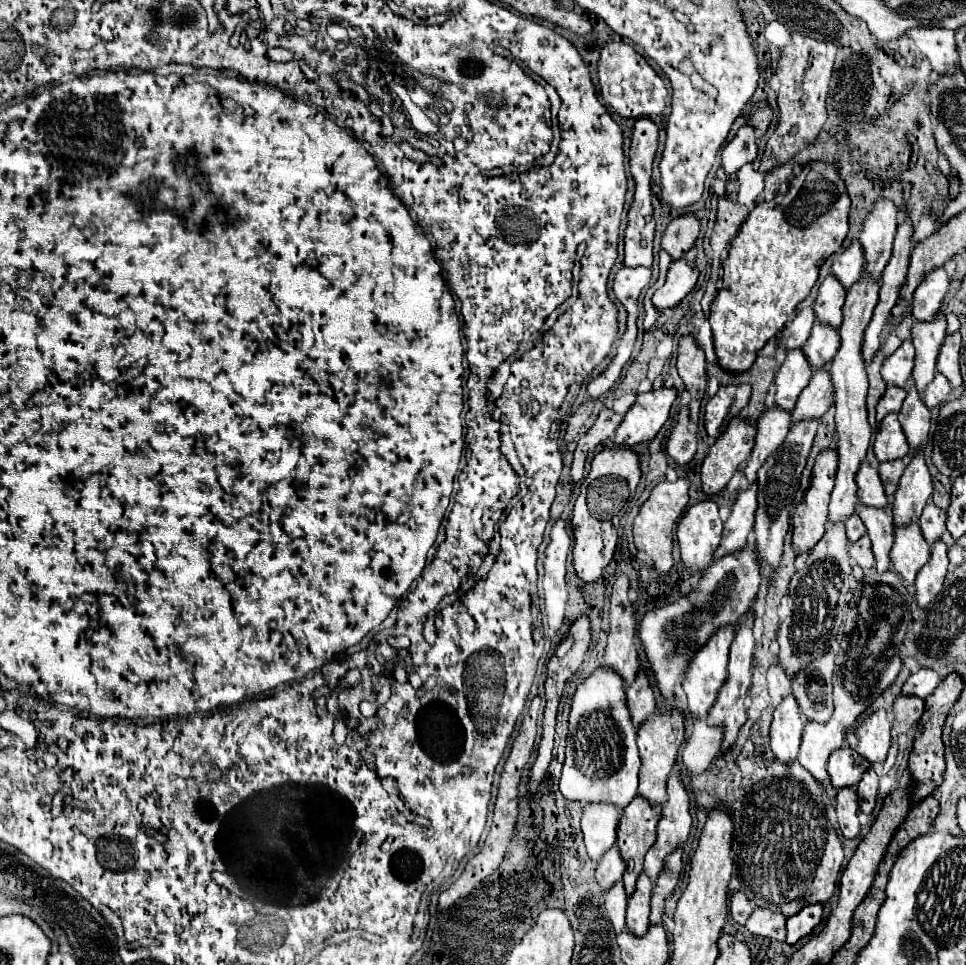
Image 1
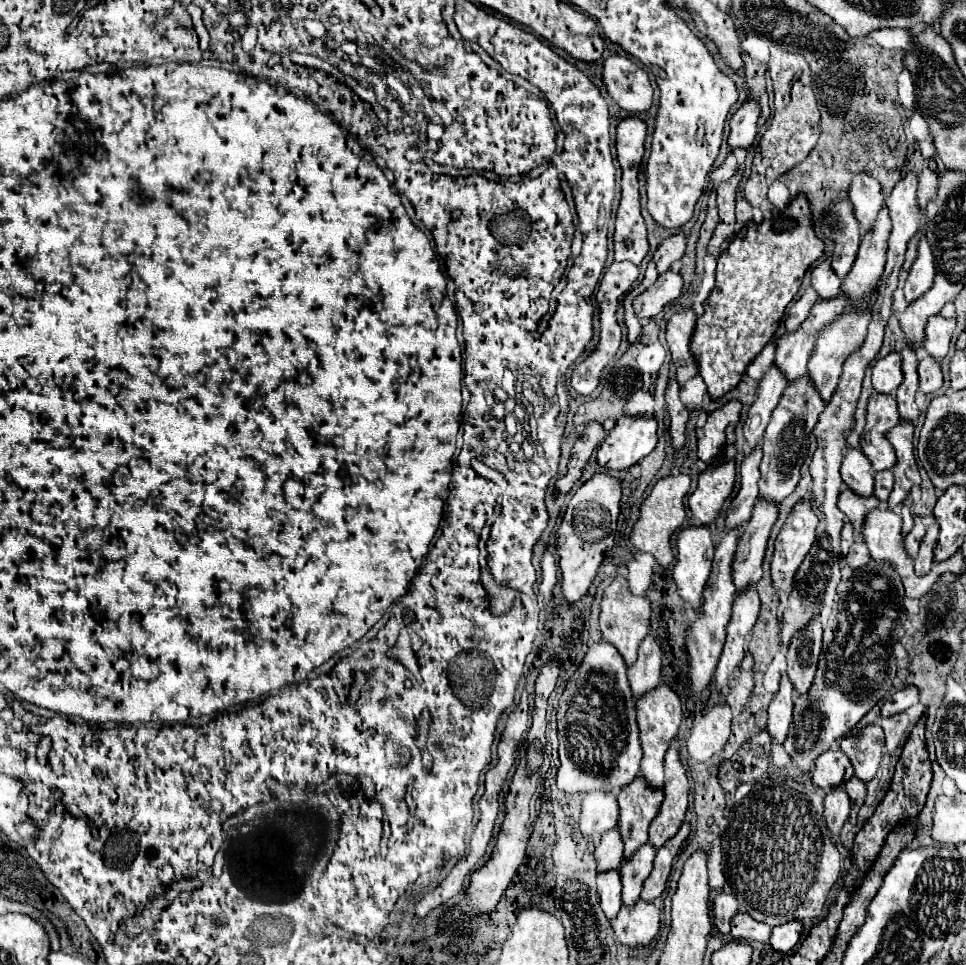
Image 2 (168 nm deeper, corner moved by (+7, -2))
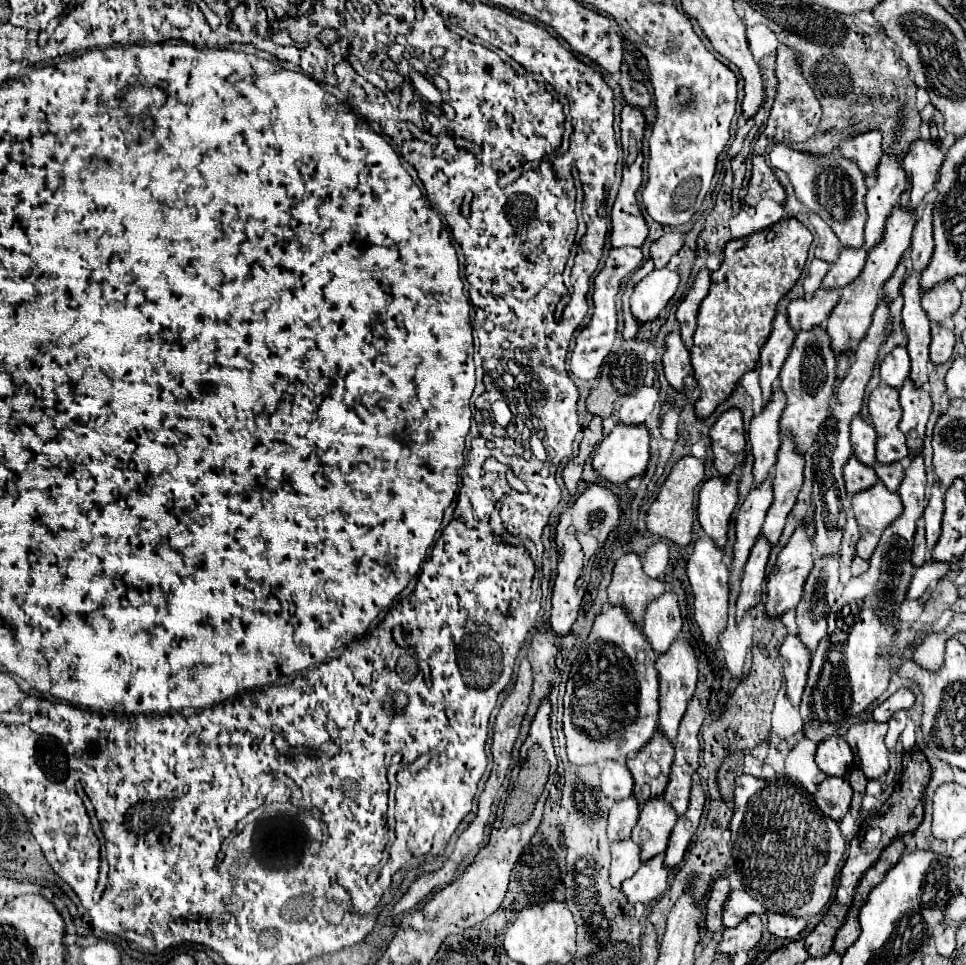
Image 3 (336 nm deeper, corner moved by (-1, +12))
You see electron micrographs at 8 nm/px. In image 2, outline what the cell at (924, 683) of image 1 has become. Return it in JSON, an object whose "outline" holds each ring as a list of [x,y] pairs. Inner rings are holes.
{"outline":[[[914,684],[904,686],[902,690],[894,692],[882,706],[882,716],[892,716],[908,710],[912,704],[918,704],[918,688]]]}

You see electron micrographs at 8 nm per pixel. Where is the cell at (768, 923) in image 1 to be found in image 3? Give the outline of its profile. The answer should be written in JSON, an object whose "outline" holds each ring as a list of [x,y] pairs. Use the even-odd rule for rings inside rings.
{"outline":[[[732,890],[728,894],[726,904],[724,904],[722,926],[724,928],[732,928],[738,922],[742,922],[744,916],[748,916],[748,914],[764,914],[764,912],[766,912],[764,904],[760,904],[754,898],[750,898],[744,890]]]}

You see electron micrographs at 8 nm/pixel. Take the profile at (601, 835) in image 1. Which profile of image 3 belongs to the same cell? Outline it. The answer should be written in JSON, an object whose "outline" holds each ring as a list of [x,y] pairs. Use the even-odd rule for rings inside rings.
{"outline":[[[608,760],[602,768],[602,784],[600,784],[604,796],[620,800],[634,794],[634,778],[624,762]]]}

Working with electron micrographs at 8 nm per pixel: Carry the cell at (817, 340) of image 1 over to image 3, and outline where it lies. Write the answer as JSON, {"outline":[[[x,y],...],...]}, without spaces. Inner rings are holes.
{"outline":[[[840,246],[840,256],[836,262],[830,264],[828,274],[822,280],[822,286],[828,288],[840,288],[852,282],[860,270],[864,268],[866,254],[862,248],[850,248],[850,246]]]}

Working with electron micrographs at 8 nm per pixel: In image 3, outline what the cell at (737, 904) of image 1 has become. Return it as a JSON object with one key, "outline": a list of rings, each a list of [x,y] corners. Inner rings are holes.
{"outline":[[[724,876],[714,880],[708,902],[706,902],[706,924],[704,924],[704,928],[708,932],[714,932],[714,930],[722,928],[720,926],[720,914],[722,914],[724,902],[728,898],[728,890],[730,890],[730,884],[728,884],[728,880]]]}

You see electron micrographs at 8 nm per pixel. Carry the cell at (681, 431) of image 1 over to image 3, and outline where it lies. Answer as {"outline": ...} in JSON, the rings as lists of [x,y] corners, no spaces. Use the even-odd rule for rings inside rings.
{"outline":[[[672,330],[664,338],[664,344],[666,344],[666,350],[662,354],[662,364],[664,364],[666,380],[676,390],[684,390],[682,378],[690,374],[692,366],[690,366],[690,352],[686,350],[686,346],[680,338],[680,330]]]}

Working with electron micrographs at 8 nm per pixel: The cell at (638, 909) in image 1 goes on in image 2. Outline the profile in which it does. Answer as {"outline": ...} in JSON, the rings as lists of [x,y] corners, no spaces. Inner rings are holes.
{"outline":[[[646,844],[644,848],[640,848],[634,856],[630,856],[622,864],[620,876],[622,876],[622,902],[624,902],[624,906],[632,906],[638,902],[644,880],[650,876],[654,856],[656,856],[654,848],[650,844]]]}

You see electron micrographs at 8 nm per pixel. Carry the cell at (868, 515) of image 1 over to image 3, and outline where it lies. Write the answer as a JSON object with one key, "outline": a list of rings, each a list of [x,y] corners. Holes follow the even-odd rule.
{"outline":[[[850,456],[850,460],[846,462],[846,466],[842,470],[842,476],[844,476],[846,490],[850,496],[860,492],[860,490],[866,490],[868,486],[876,484],[876,480],[878,480],[874,468],[862,464],[856,456]]]}

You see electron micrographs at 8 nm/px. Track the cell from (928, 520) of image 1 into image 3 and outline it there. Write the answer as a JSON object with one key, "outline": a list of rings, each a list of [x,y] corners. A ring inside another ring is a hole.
{"outline":[[[918,522],[916,528],[916,540],[914,540],[914,552],[912,552],[912,566],[926,564],[926,538],[924,538],[924,524]]]}

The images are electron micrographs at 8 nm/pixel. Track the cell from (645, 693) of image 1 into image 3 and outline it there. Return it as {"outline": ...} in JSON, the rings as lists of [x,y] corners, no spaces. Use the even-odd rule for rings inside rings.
{"outline":[[[668,590],[646,608],[642,630],[652,642],[652,648],[664,652],[668,650],[668,644],[672,644],[678,638],[680,628],[682,616],[678,606],[678,594],[674,590]]]}

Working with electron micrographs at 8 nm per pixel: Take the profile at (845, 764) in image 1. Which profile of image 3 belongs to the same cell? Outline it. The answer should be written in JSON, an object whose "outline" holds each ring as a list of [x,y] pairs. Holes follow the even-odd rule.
{"outline":[[[828,736],[818,744],[816,764],[826,776],[844,776],[854,766],[854,756],[842,736]]]}

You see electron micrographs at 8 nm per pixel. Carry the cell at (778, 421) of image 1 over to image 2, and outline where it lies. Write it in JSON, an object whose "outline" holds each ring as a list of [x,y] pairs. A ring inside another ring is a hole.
{"outline":[[[772,366],[772,370],[760,380],[758,396],[748,410],[748,420],[744,424],[744,438],[750,444],[750,448],[754,448],[762,440],[764,430],[770,422],[774,408],[780,402],[784,388],[784,376],[780,376],[780,372],[776,372],[776,366]]]}

